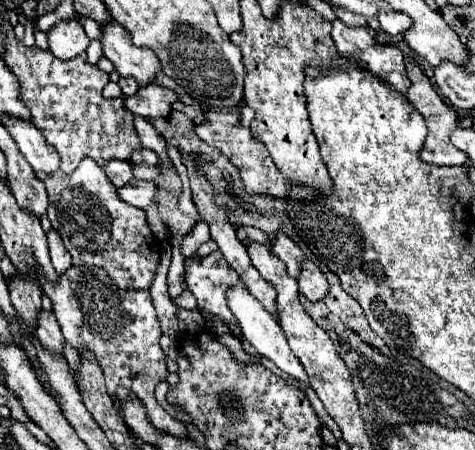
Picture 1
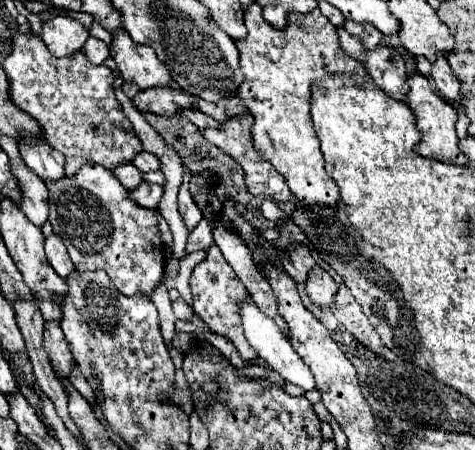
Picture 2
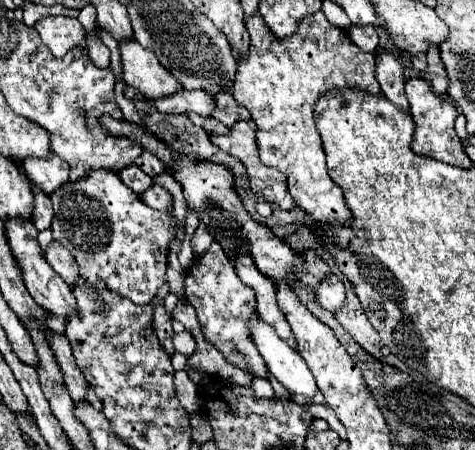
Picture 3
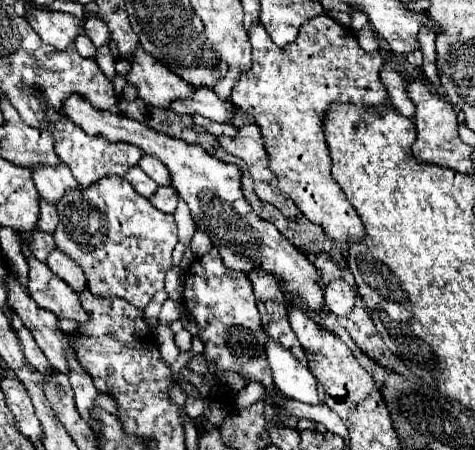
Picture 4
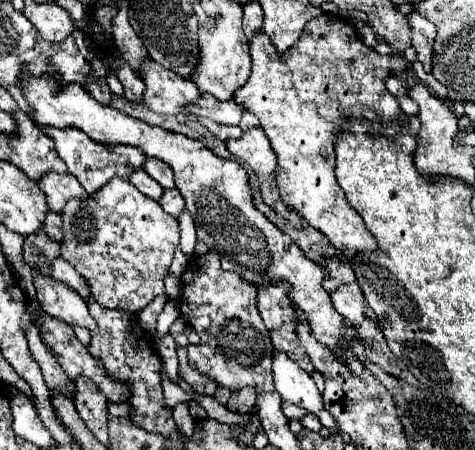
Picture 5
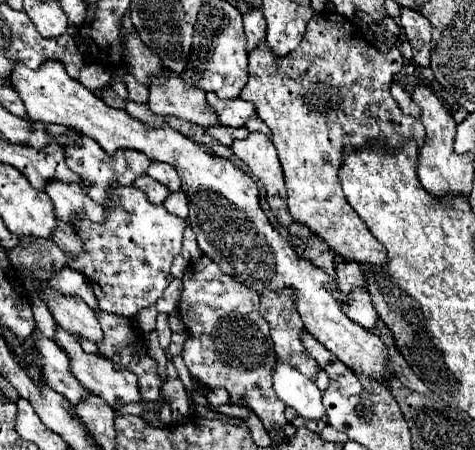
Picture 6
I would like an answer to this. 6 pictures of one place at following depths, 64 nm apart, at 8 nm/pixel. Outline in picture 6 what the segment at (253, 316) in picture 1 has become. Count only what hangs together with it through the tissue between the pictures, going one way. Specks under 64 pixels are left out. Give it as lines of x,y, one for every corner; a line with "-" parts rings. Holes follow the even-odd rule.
278,362
274,368
274,390
286,406
292,406
298,412
298,416
308,420
322,420
322,392
314,382
284,362

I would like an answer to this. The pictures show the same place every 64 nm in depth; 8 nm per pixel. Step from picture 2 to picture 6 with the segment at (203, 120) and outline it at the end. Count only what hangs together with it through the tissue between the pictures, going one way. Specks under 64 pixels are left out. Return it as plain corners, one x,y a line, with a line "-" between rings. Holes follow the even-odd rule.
220,126
220,128
212,128
212,132
208,132
212,138
216,138
220,144
224,144
226,148
232,146
234,140
248,136
250,132
242,126
242,128
230,128
230,126

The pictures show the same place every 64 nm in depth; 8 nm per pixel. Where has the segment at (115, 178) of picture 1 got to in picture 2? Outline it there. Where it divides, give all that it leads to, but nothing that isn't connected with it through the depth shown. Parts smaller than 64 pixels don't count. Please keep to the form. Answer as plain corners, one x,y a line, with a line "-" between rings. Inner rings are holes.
122,164
120,168
116,168
116,178
120,180
120,184
124,184
124,188
128,190
136,190
142,182
144,182
144,174
134,166
134,164

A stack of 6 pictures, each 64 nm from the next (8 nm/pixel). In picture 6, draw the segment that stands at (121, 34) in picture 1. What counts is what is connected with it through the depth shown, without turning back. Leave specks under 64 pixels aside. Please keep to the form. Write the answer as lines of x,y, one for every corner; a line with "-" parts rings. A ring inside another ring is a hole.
166,76
164,84
150,88
148,106
158,116
176,116
198,124
202,130
220,126
216,110
208,104
206,92
180,84
180,78

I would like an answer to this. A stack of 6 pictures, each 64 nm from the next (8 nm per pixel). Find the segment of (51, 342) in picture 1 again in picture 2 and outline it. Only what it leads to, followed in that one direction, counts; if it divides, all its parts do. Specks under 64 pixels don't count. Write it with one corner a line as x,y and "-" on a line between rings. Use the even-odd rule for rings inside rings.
50,322
46,324
44,330
44,348
52,360
52,366
56,368
56,372
70,382
72,378
72,368
74,368
74,358
70,352
70,344
60,328
60,324

